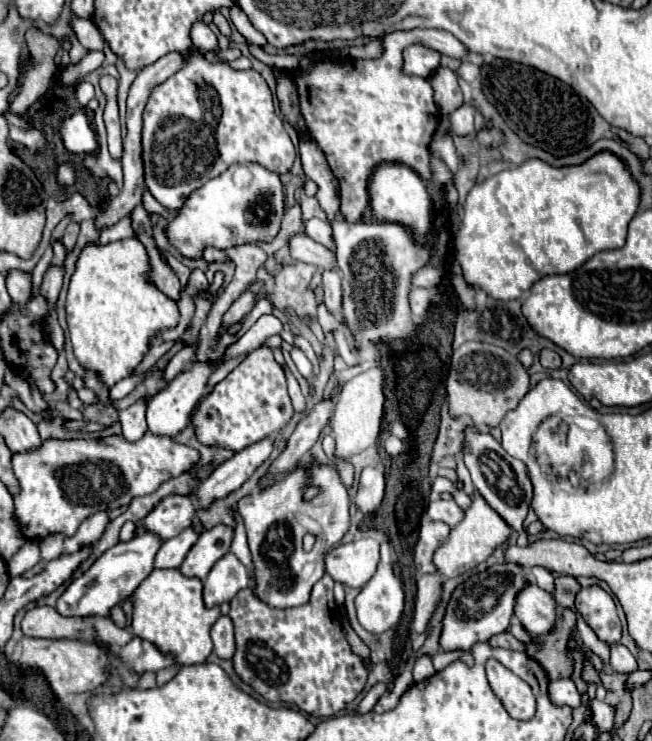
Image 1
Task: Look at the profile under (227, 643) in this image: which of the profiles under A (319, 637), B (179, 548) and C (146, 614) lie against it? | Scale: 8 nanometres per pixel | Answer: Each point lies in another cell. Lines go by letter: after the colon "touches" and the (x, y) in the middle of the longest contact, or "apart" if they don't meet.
A: touches (233, 635)
B: apart
C: touches (210, 634)

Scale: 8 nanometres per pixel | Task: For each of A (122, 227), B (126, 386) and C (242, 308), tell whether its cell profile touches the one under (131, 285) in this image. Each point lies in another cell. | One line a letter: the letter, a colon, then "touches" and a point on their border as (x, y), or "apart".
A: touches (113, 241)
B: touches (121, 379)
C: apart

